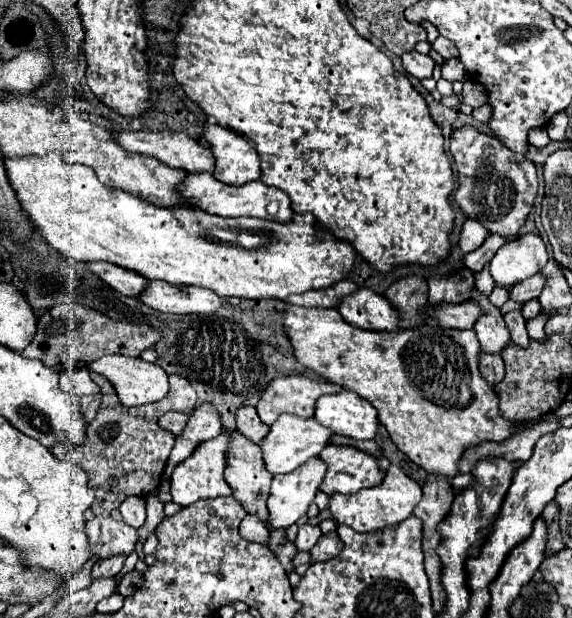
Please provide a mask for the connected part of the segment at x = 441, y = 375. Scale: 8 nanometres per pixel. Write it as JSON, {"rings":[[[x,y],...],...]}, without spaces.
{"rings":[[[287,305],[285,333],[289,333],[289,341],[295,349],[293,355],[301,365],[371,401],[379,411],[379,421],[387,427],[399,451],[403,451],[427,473],[455,477],[457,461],[469,445],[479,445],[485,439],[503,441],[511,437],[511,427],[515,423],[505,421],[499,415],[499,397],[491,391],[491,385],[487,385],[477,369],[479,345],[473,329],[447,329],[433,323],[431,327],[419,325],[415,329],[403,329],[397,333],[365,333],[363,329],[349,325],[337,309]]]}

